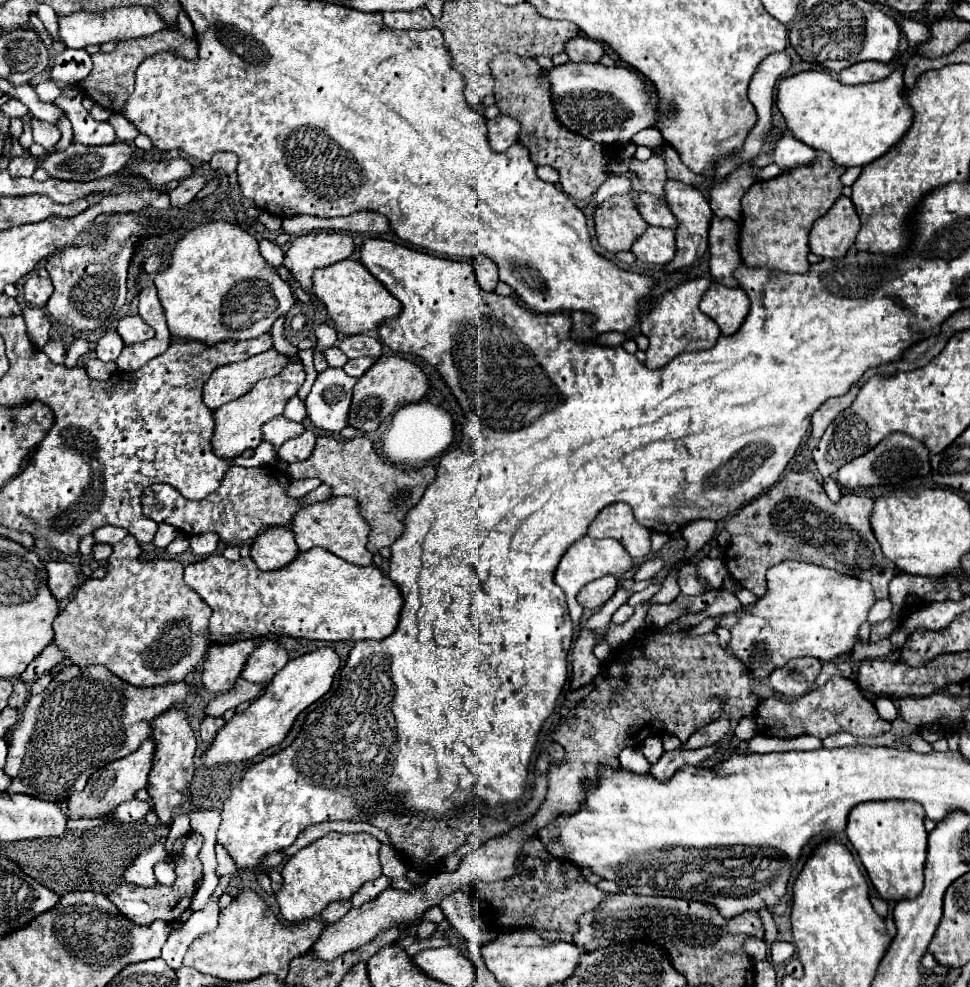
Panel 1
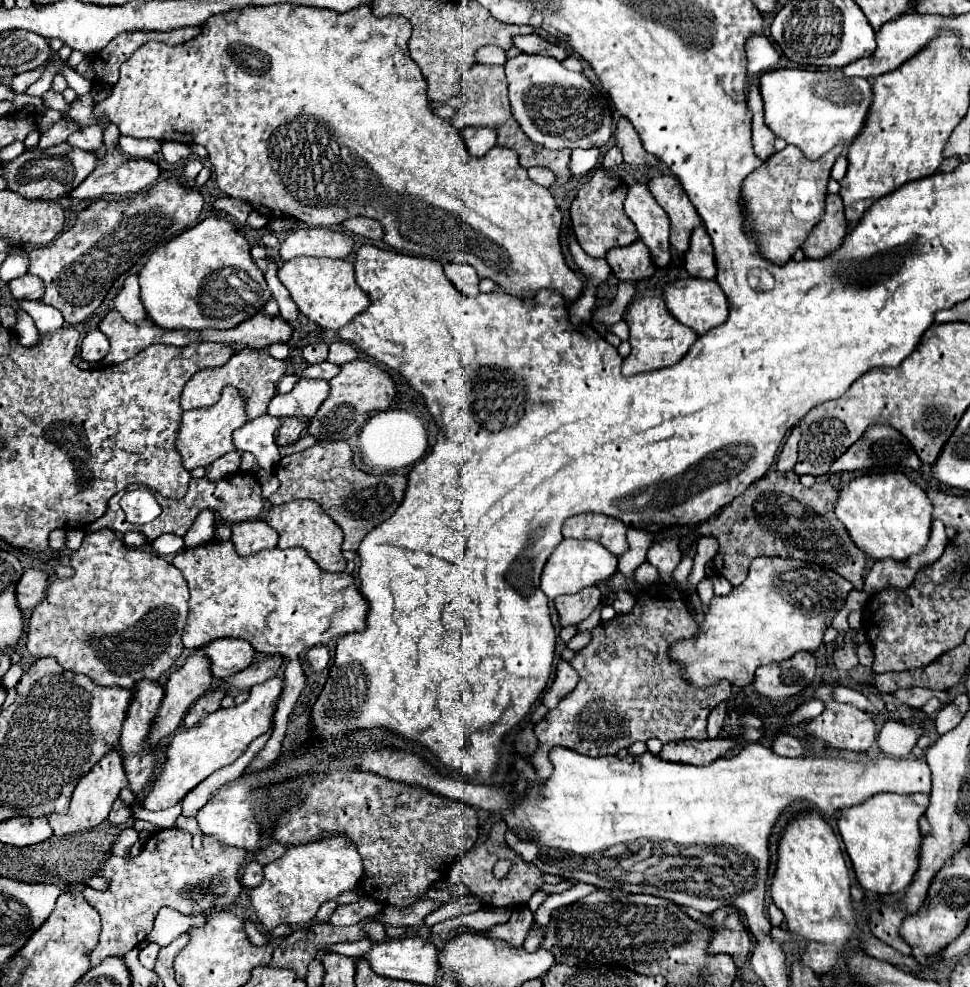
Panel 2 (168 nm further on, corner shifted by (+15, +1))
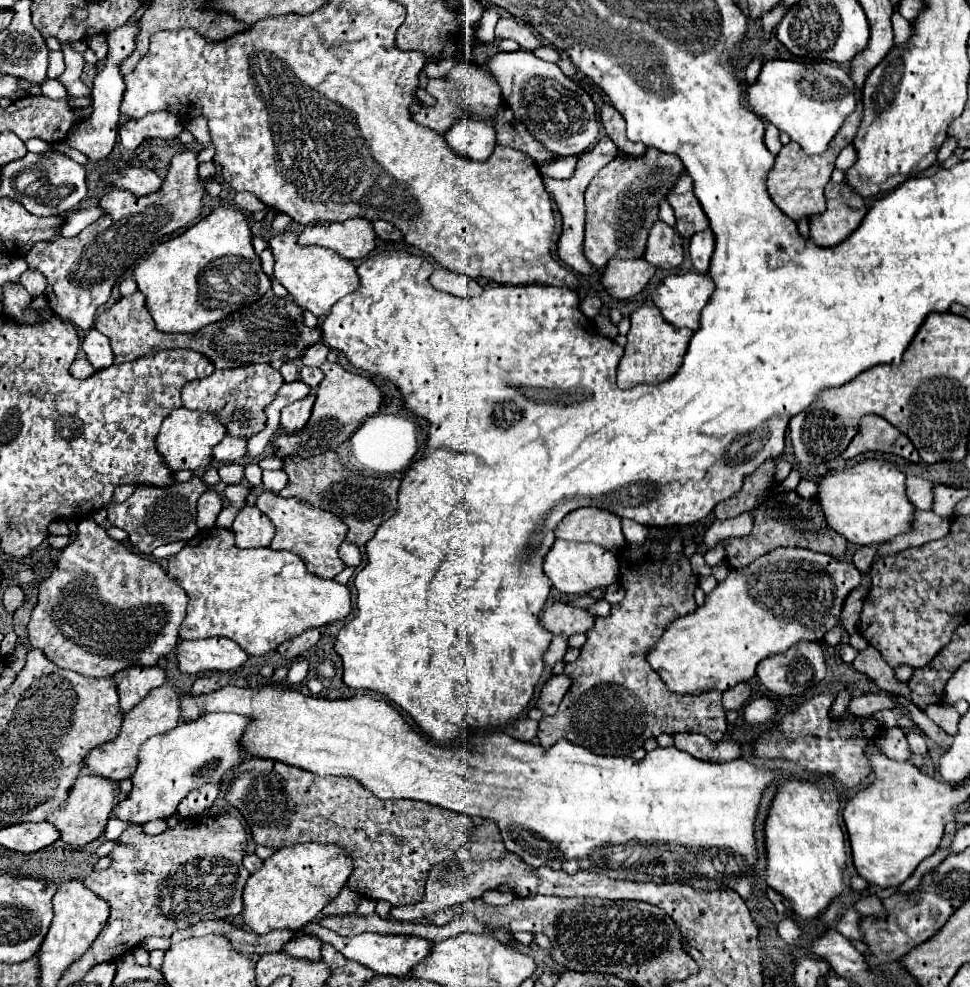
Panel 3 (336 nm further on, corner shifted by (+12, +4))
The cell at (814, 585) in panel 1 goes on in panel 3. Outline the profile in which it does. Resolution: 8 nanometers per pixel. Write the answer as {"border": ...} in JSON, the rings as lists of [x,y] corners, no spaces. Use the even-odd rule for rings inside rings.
{"border":[[[776,548],[764,556],[760,556],[758,560],[754,560],[750,566],[746,566],[744,570],[732,570],[726,580],[718,582],[718,586],[706,594],[706,600],[702,606],[698,606],[692,614],[686,614],[686,616],[680,616],[676,618],[674,622],[668,624],[668,632],[664,632],[658,640],[658,644],[654,644],[654,648],[648,652],[648,662],[650,666],[658,672],[658,676],[662,678],[662,682],[676,694],[696,694],[696,692],[706,692],[706,690],[728,690],[728,688],[734,688],[736,684],[740,682],[748,682],[754,674],[756,674],[756,666],[760,660],[768,658],[768,656],[774,656],[774,654],[780,654],[780,652],[786,652],[794,642],[800,642],[800,640],[822,640],[824,634],[834,628],[840,620],[840,612],[842,612],[842,604],[846,600],[846,596],[850,594],[852,588],[856,588],[860,584],[860,572],[856,570],[856,566],[852,564],[852,560],[848,558],[832,558],[832,556],[826,556],[826,554],[820,554],[820,552],[812,552],[808,548]]]}

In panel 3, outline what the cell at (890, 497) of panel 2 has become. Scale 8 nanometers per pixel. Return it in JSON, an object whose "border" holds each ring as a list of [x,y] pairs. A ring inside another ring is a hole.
{"border":[[[862,460],[842,472],[828,472],[818,482],[816,498],[824,512],[826,524],[842,534],[848,542],[866,546],[874,542],[890,542],[898,534],[908,532],[914,520],[912,502],[906,496],[906,476],[890,462]]]}

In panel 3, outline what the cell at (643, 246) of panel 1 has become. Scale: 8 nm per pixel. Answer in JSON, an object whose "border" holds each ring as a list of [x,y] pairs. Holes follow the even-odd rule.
{"border":[[[610,260],[600,276],[606,292],[616,300],[628,300],[642,292],[656,268],[646,260]]]}

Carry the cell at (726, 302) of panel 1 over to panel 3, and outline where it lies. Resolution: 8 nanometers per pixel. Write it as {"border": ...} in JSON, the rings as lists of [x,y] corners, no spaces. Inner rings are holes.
{"border":[[[690,272],[666,276],[652,292],[652,302],[662,318],[676,328],[696,330],[700,312],[712,296],[712,280],[706,274]]]}

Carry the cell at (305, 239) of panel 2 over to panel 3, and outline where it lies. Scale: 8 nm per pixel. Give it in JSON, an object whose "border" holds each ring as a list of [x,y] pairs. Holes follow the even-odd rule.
{"border":[[[350,218],[344,222],[308,226],[300,234],[298,244],[324,246],[348,260],[360,260],[374,250],[376,232],[366,218]]]}

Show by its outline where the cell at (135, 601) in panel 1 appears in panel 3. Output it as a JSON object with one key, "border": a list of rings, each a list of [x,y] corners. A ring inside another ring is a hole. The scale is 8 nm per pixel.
{"border":[[[88,518],[78,524],[76,538],[60,552],[50,578],[42,580],[38,586],[38,604],[28,622],[28,640],[32,648],[42,650],[56,666],[82,676],[106,678],[136,664],[154,666],[178,644],[178,628],[186,616],[186,600],[186,592],[168,578],[156,560],[128,552]]]}

